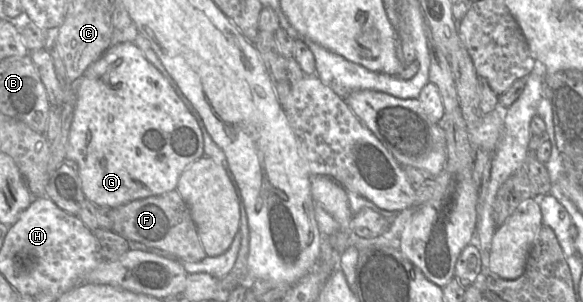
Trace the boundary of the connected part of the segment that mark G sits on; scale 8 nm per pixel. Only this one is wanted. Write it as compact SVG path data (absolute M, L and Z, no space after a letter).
M122 42L110 47L100 58L91 63L83 73L80 81L73 120L70 126L69 138L66 144L65 163L74 162L77 166L81 188L85 197L96 206L116 208L136 199L175 190L180 174L192 162L204 155L204 140L201 129L188 111L182 100L160 71L145 57L135 42Z

